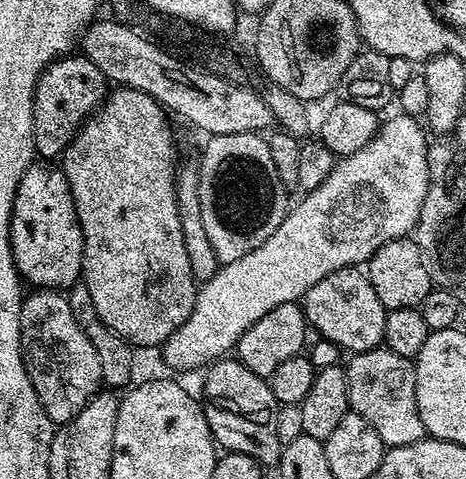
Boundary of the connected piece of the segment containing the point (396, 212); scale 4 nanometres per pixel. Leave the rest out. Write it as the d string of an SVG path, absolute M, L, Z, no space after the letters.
M395 115L379 123L378 131L364 147L350 156L341 157L328 175L315 188L309 189L303 195L306 197L279 224L277 221L265 240L243 258L221 265L216 275L199 287L188 318L166 337L161 349L165 362L174 372L201 369L211 360L225 355L237 345L239 338L252 324L276 306L297 303L305 297L308 289L316 286L316 282L328 274L339 272L347 266L358 266L361 260L362 263L369 261L390 240L403 239L415 231L430 185L428 136L426 132L423 133L418 136L418 144L414 144L414 148L406 144L406 148L398 152L398 136L390 140L390 128L398 128Z

